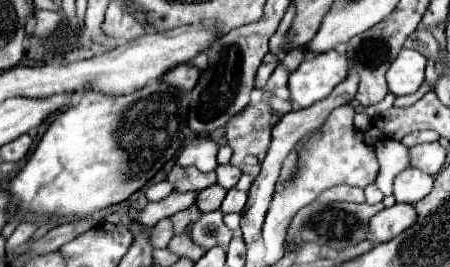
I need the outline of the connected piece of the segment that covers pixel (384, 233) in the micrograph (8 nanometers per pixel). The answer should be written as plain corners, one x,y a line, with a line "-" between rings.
396,203
388,209
382,209
370,219
368,225
368,239
372,243
386,243
400,235
404,229
408,229
416,221
416,211
412,205

